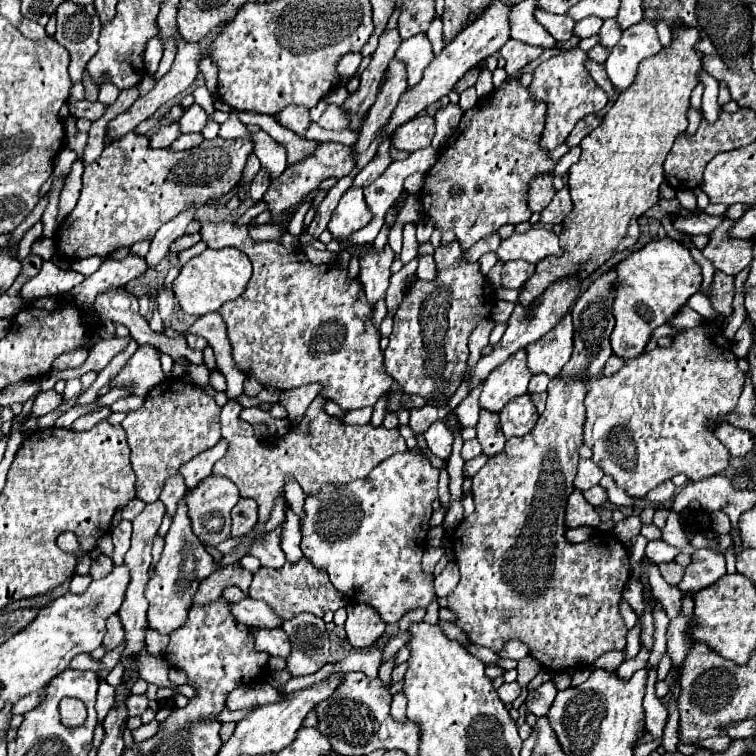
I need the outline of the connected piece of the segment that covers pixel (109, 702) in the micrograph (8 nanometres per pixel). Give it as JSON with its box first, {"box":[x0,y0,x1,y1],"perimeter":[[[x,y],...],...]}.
{"box":[96,681,115,723],"perimeter":[[[106,681],[100,683],[98,689],[98,701],[96,701],[96,711],[98,711],[98,723],[104,721],[108,711],[113,707],[115,702],[115,688],[108,685]]]}

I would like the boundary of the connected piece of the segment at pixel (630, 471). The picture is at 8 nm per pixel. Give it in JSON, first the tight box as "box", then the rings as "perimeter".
{"box":[584,321,746,497],"perimeter":[[[704,321],[700,327],[678,335],[670,347],[656,347],[640,357],[626,361],[612,377],[590,381],[586,393],[586,425],[584,445],[592,449],[592,461],[614,481],[628,491],[630,497],[646,497],[656,485],[684,473],[692,481],[712,477],[728,467],[728,449],[706,427],[708,419],[718,419],[732,411],[742,393],[746,375],[738,369],[732,353],[732,343],[724,337],[714,321]]]}

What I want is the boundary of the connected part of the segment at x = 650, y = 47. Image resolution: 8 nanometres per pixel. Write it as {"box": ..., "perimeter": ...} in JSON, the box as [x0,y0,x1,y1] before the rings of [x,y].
{"box":[604,21,664,91],"perimeter":[[[640,21],[632,27],[628,27],[624,31],[620,43],[612,49],[610,57],[604,63],[608,79],[620,91],[624,91],[634,81],[636,71],[638,71],[638,63],[646,57],[656,55],[662,49],[664,47],[658,39],[658,33],[650,23]]]}

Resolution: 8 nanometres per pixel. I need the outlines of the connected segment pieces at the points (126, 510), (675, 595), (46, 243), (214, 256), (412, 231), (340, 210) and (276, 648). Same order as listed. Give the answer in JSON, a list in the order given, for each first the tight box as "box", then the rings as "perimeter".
[{"box":[121,498,146,521],"perimeter":[[[138,498],[133,499],[122,508],[121,510],[122,518],[129,521],[133,521],[134,517],[141,513],[145,506],[146,503],[144,503],[144,501]]]},{"box":[640,558,682,617],"perimeter":[[[644,558],[640,566],[642,569],[648,569],[652,593],[654,593],[656,601],[662,605],[662,609],[666,611],[666,615],[668,617],[678,617],[680,607],[682,607],[682,591],[678,587],[672,587],[672,585],[668,585],[664,581],[664,577],[660,575],[656,563]]]},{"box":[31,239,55,261],"perimeter":[[[37,239],[32,247],[31,252],[39,255],[44,261],[52,258],[55,251],[54,240]]]},{"box":[172,249,252,315],"perimeter":[[[206,249],[204,253],[192,257],[188,263],[182,265],[178,277],[172,283],[174,295],[178,299],[180,309],[186,315],[206,315],[210,311],[218,311],[226,301],[232,301],[242,295],[248,275],[252,275],[252,265],[248,257],[238,249]]]},{"box":[400,223,418,263],"perimeter":[[[406,223],[404,225],[404,247],[400,253],[400,261],[408,263],[416,257],[418,251],[418,241],[416,241],[416,225],[414,223]]]},{"box":[328,187,372,241],"perimeter":[[[350,187],[340,199],[340,203],[328,223],[328,231],[332,233],[334,239],[340,241],[340,239],[348,237],[350,233],[358,231],[360,227],[368,225],[370,219],[372,219],[372,215],[368,211],[368,205],[364,203],[362,189]]]},{"box":[254,629,292,659],"perimeter":[[[254,629],[256,635],[256,649],[266,651],[270,657],[282,657],[288,659],[292,645],[288,643],[288,635],[284,635],[282,629]]]}]

